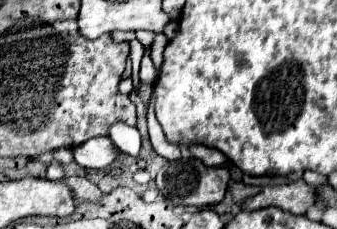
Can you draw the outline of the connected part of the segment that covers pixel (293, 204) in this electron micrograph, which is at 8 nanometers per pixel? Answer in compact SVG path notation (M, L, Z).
M303 179L285 185L263 187L261 193L245 201L245 209L263 209L263 207L279 207L289 213L305 213L311 205L315 205L317 195L315 187L307 185Z

